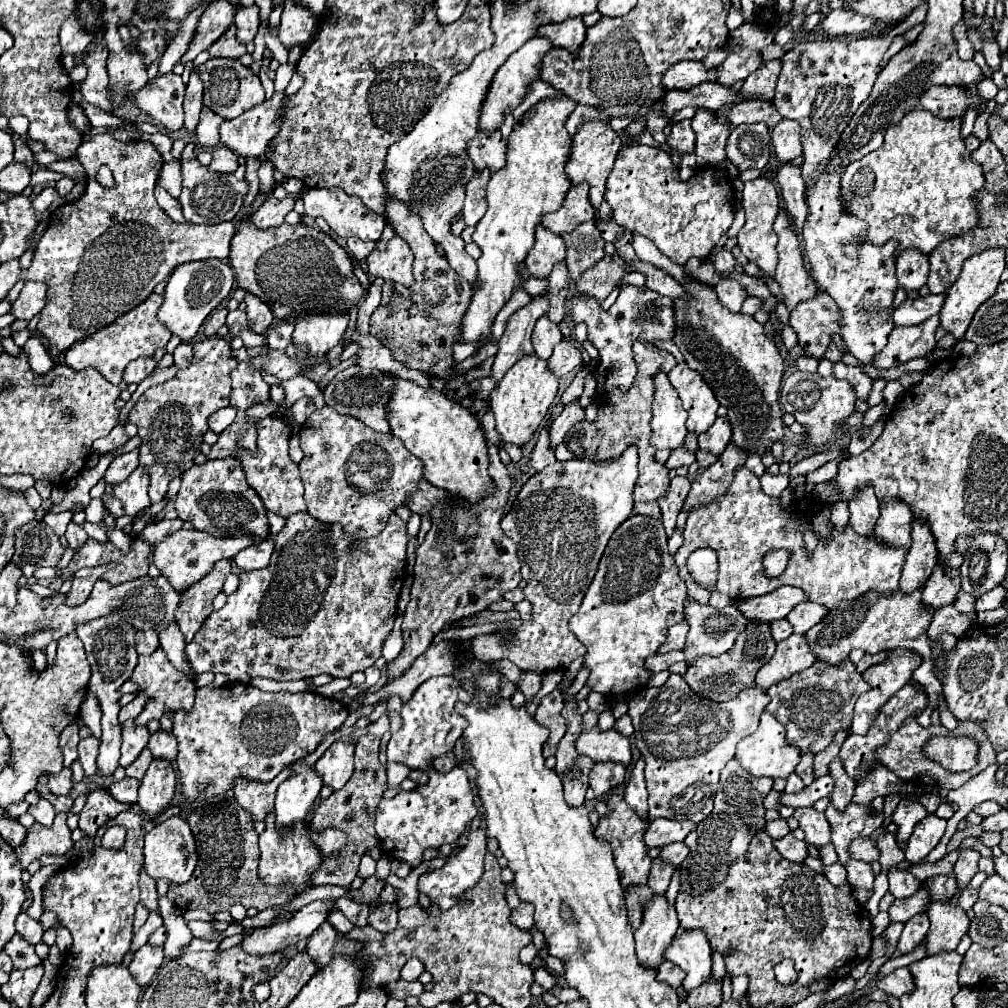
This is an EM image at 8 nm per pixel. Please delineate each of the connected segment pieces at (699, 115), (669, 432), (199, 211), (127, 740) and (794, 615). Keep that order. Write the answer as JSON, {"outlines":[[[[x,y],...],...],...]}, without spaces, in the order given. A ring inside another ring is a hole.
{"outlines":[[[[698,109],[692,117],[692,129],[696,131],[696,165],[698,167],[714,167],[722,159],[726,159],[726,139],[730,135],[730,127],[716,123],[712,111]]],[[[658,373],[654,377],[656,393],[652,405],[652,445],[656,449],[678,449],[684,445],[686,437],[686,409],[680,403],[676,389],[670,385],[666,373]]],[[[197,158],[191,160],[180,159],[182,173],[182,189],[180,193],[180,205],[182,213],[192,223],[204,223],[204,225],[216,225],[222,221],[232,221],[242,205],[242,197],[248,191],[248,183],[242,179],[238,181],[234,175],[224,175],[209,171],[199,163]]],[[[134,719],[122,725],[122,757],[120,757],[122,767],[128,767],[130,763],[134,763],[134,759],[138,759],[138,755],[148,743],[148,737],[150,737],[148,729],[136,725]]],[[[804,601],[804,603],[798,603],[790,611],[790,615],[786,619],[794,627],[794,633],[804,635],[810,627],[814,627],[816,623],[820,623],[820,619],[824,619],[826,615],[828,615],[826,607],[822,607],[818,603],[812,603],[812,601]]]]}

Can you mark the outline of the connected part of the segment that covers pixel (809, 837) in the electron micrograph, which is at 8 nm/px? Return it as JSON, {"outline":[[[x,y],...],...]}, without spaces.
{"outline":[[[796,809],[794,817],[800,823],[800,829],[806,833],[806,843],[814,847],[824,847],[830,843],[830,825],[824,813],[816,809]]]}

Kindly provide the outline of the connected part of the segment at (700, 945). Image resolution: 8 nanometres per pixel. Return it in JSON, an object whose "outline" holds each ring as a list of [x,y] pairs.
{"outline":[[[686,931],[684,935],[674,937],[674,943],[666,951],[666,959],[686,971],[682,983],[686,993],[706,983],[712,975],[712,949],[702,931]]]}

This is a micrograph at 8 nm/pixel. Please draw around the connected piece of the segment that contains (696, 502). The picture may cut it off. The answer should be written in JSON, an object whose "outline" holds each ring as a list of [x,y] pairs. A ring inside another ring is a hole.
{"outline":[[[730,443],[724,453],[718,457],[718,461],[710,467],[706,467],[692,483],[692,489],[686,497],[684,509],[686,513],[690,513],[690,509],[694,507],[702,507],[702,503],[720,499],[720,495],[726,491],[726,487],[732,483],[734,479],[734,471],[738,471],[738,467],[744,465],[746,461],[746,451],[738,449],[734,443]]]}

